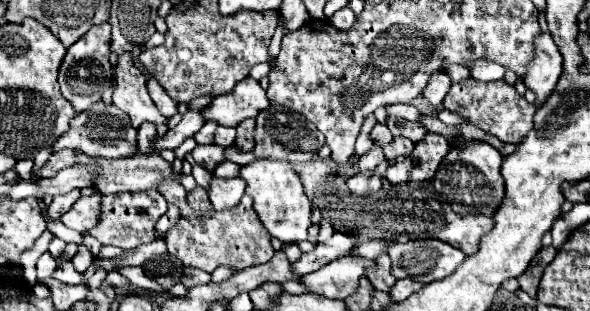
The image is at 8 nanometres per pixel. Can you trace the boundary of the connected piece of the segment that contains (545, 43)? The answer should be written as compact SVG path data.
M542 32L534 40L534 44L536 58L532 60L528 74L524 76L524 84L536 94L536 104L544 104L544 100L552 96L552 88L556 88L556 80L560 80L562 56L548 32Z

